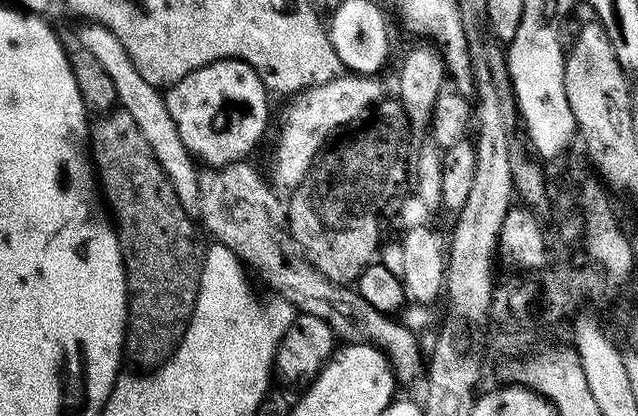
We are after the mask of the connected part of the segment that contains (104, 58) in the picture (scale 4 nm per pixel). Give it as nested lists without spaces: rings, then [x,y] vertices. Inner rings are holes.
[[[85,23],[77,29],[76,35],[82,46],[90,50],[103,67],[106,74],[114,84],[115,94],[119,107],[129,112],[134,118],[134,122],[144,139],[150,144],[153,150],[153,156],[163,168],[163,172],[168,176],[176,194],[184,207],[188,210],[195,209],[200,199],[198,168],[193,160],[191,152],[181,140],[177,128],[174,126],[174,120],[169,114],[168,107],[165,106],[164,97],[159,89],[156,89],[138,72],[137,68],[131,62],[129,55],[126,54],[125,47],[122,46],[118,38],[114,38],[105,27],[97,24]]]

